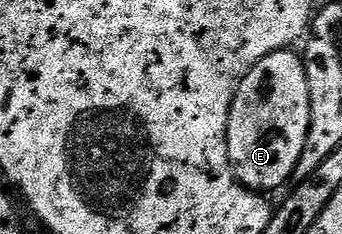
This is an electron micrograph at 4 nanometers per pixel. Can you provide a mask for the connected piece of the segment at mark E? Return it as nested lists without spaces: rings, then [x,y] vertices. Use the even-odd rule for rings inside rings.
[[[285,51],[266,55],[266,59],[262,59],[262,63],[258,63],[254,71],[242,79],[242,87],[238,87],[234,95],[228,120],[228,158],[232,161],[237,179],[249,189],[268,191],[264,189],[280,189],[288,180],[291,182],[298,167],[298,159],[308,142],[310,87],[303,60],[294,54]]]

